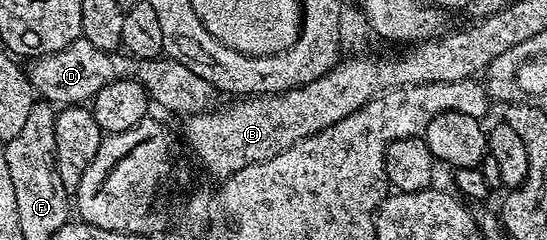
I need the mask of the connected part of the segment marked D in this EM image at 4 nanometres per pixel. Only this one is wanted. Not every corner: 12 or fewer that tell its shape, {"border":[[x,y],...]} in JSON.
{"border":[[74,40],[40,56],[31,86],[83,106],[136,79],[180,118],[216,107],[217,89],[170,58],[136,60]]}

